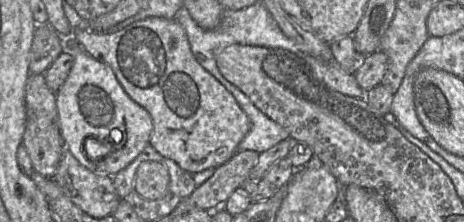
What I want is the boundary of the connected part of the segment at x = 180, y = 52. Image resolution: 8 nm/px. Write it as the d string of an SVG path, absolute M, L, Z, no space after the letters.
M149 17L112 32L74 30L74 45L109 65L127 95L149 112L153 122L149 141L160 155L195 174L220 167L238 152L238 145L249 132L251 122L234 96L198 63L185 30L173 18Z

